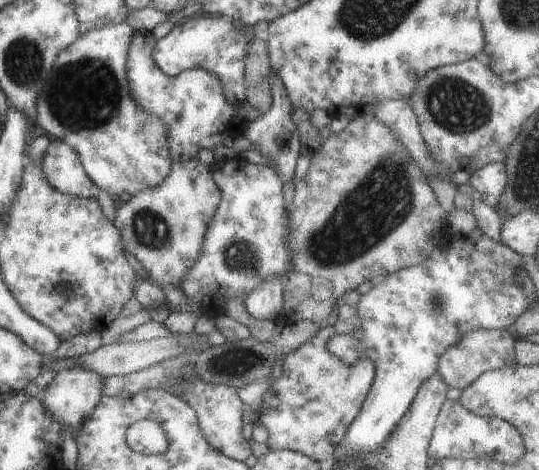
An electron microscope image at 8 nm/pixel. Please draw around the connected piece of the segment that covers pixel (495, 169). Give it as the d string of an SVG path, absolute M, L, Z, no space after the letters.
M492 160L480 165L477 171L470 173L468 180L471 187L479 192L481 197L492 195L499 198L507 186L503 163Z

